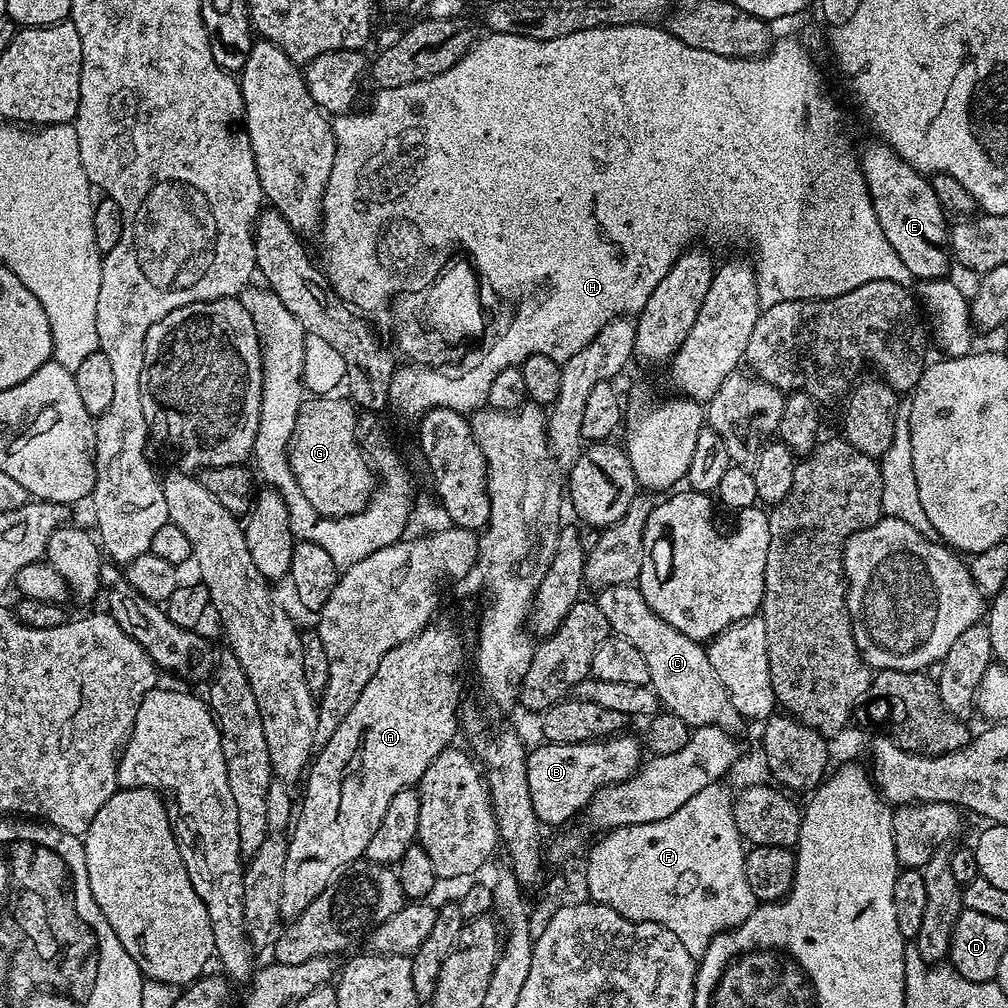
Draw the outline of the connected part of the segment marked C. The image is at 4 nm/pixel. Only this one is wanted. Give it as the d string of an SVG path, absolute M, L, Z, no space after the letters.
M635 583L606 586L595 595L594 602L602 614L606 614L609 629L630 642L630 646L638 646L638 654L646 658L646 667L650 669L648 684L656 691L656 696L667 711L678 714L678 718L685 720L693 729L706 724L724 726L729 723L728 719L733 719L730 698L718 674L714 674L708 649L701 641L686 638L686 634L674 630L670 622L658 618Z

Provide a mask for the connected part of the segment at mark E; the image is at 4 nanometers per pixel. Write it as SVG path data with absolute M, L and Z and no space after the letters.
M875 142L859 157L860 169L864 172L864 182L868 196L886 234L886 242L894 246L894 254L902 258L906 270L920 282L939 280L947 277L950 265L948 233L950 220L944 207L934 195L932 181L923 172L911 168L895 150L883 142Z

